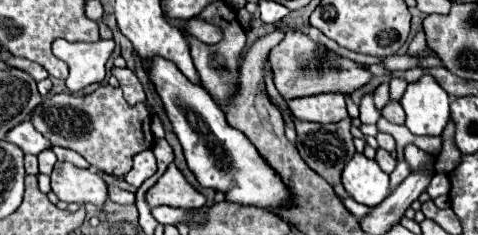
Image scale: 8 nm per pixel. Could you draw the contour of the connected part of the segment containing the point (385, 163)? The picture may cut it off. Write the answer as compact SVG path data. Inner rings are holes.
M378 148L378 152L376 152L376 162L380 162L380 168L386 174L391 174L397 165L397 160L382 148Z

